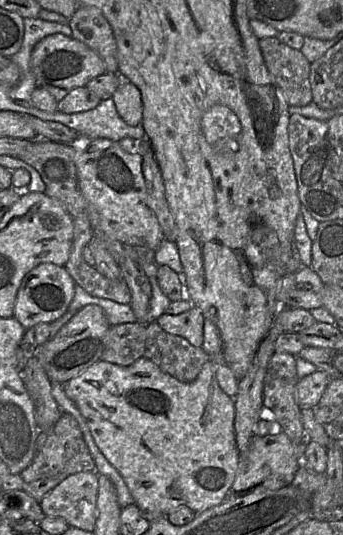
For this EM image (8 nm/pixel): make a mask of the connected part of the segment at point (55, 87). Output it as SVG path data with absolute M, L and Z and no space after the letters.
M63 34L45 37L33 49L30 68L36 79L36 87L45 88L59 103L71 90L87 83L106 72L100 56L82 42Z

